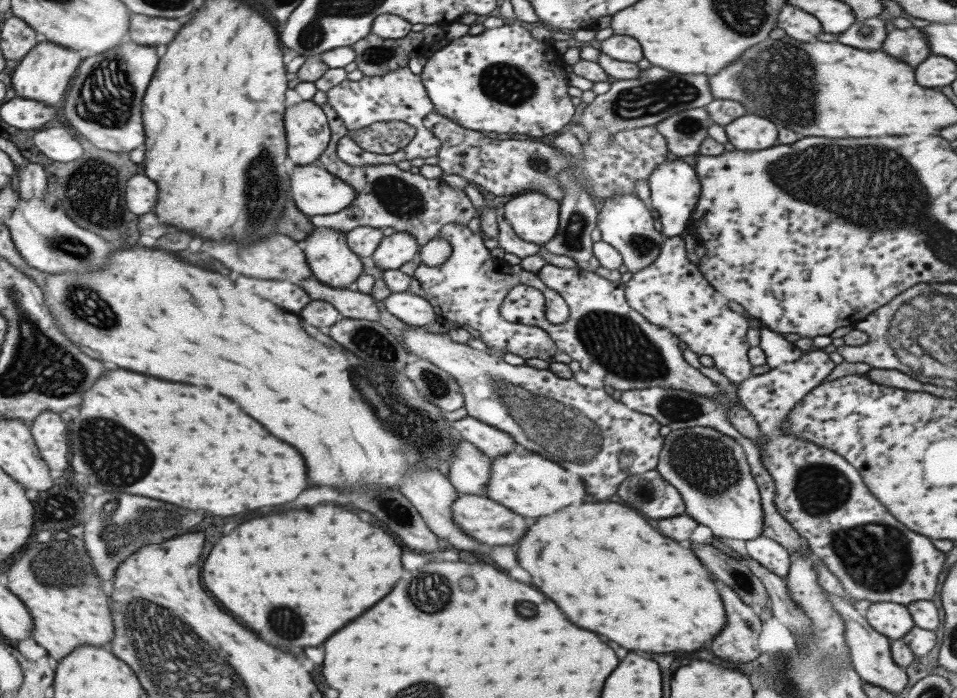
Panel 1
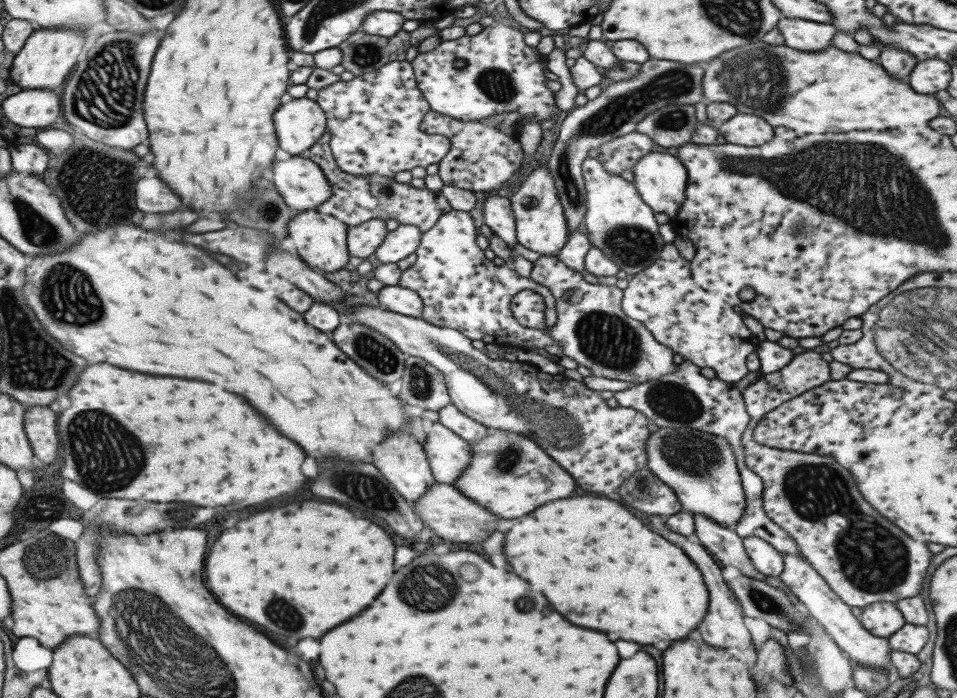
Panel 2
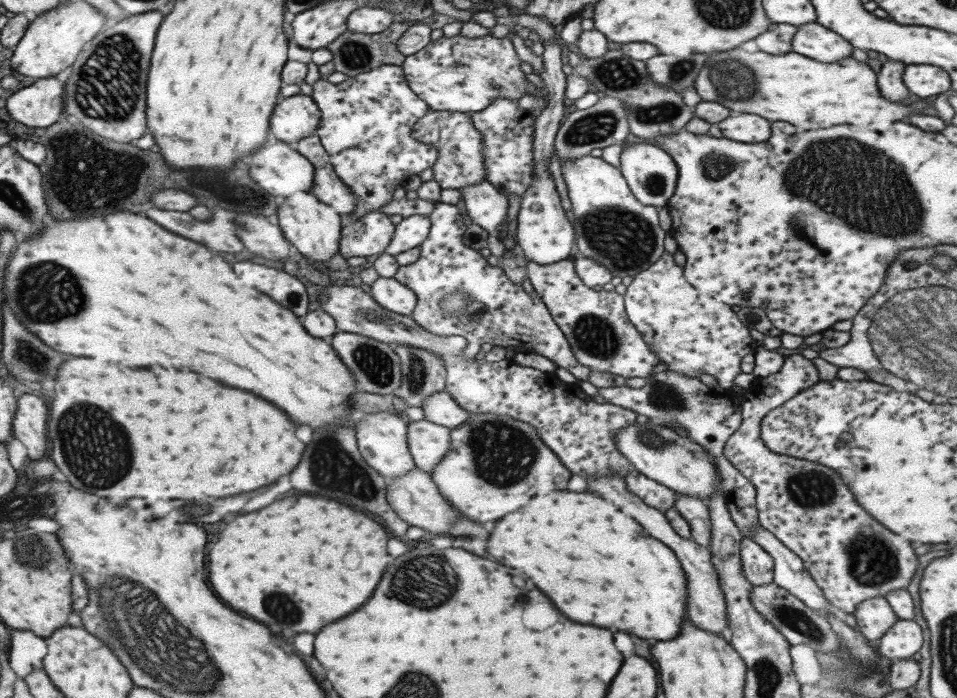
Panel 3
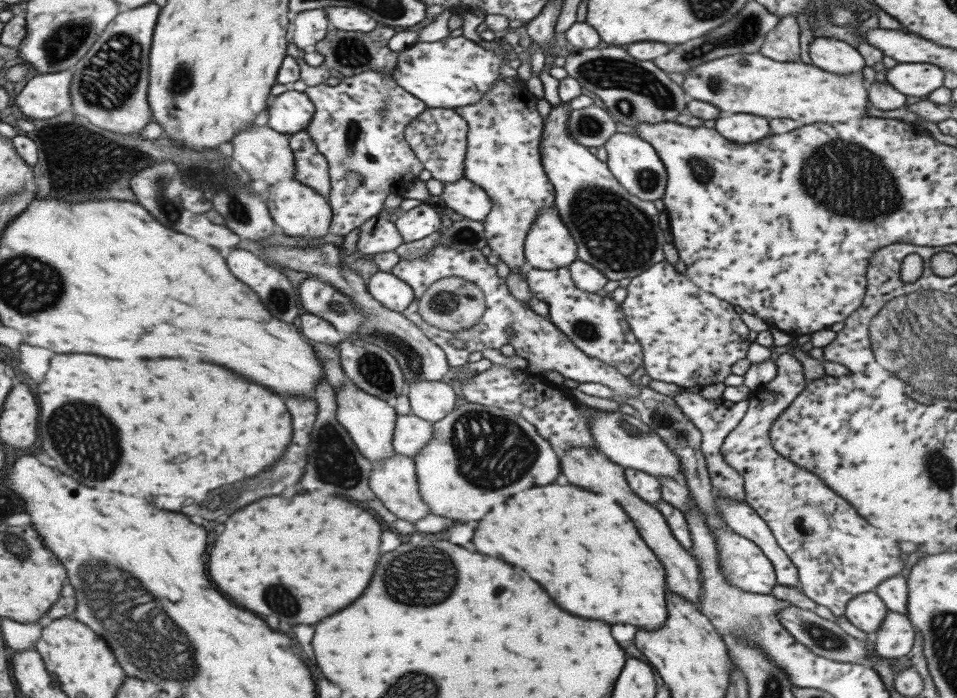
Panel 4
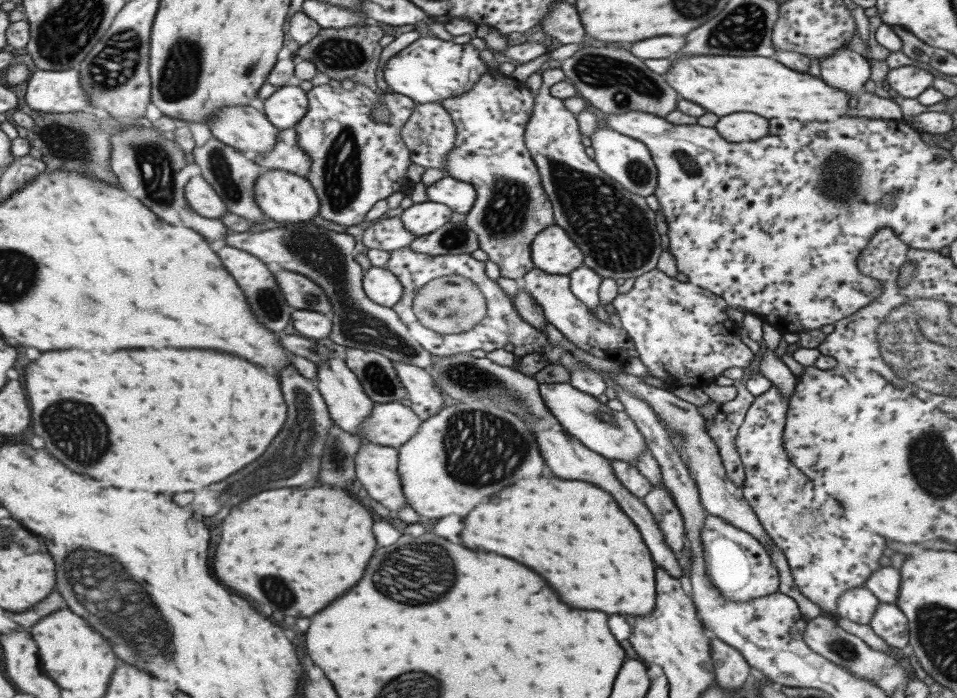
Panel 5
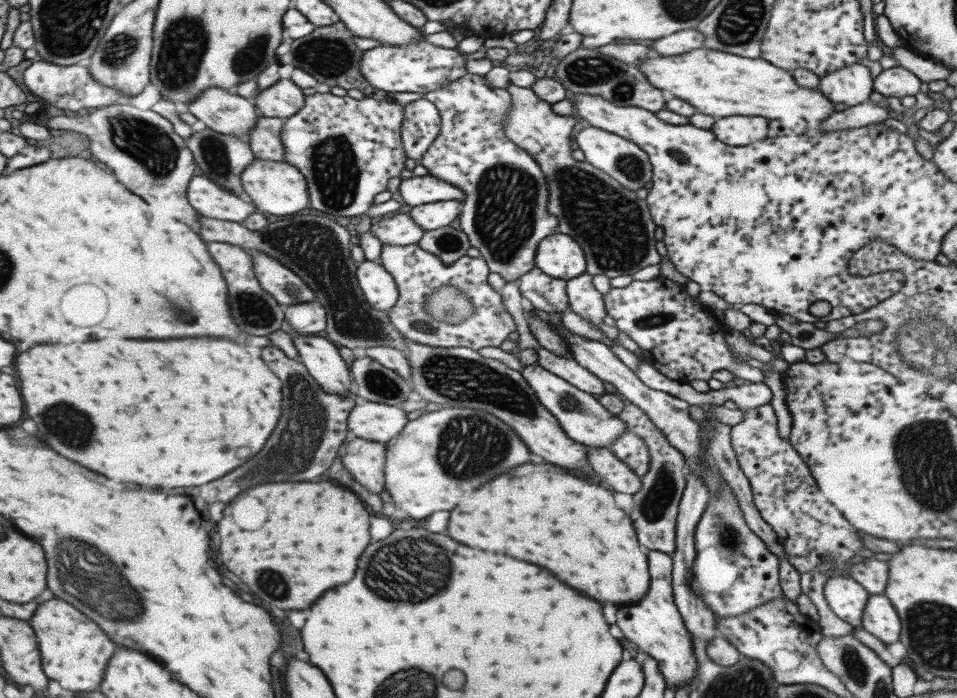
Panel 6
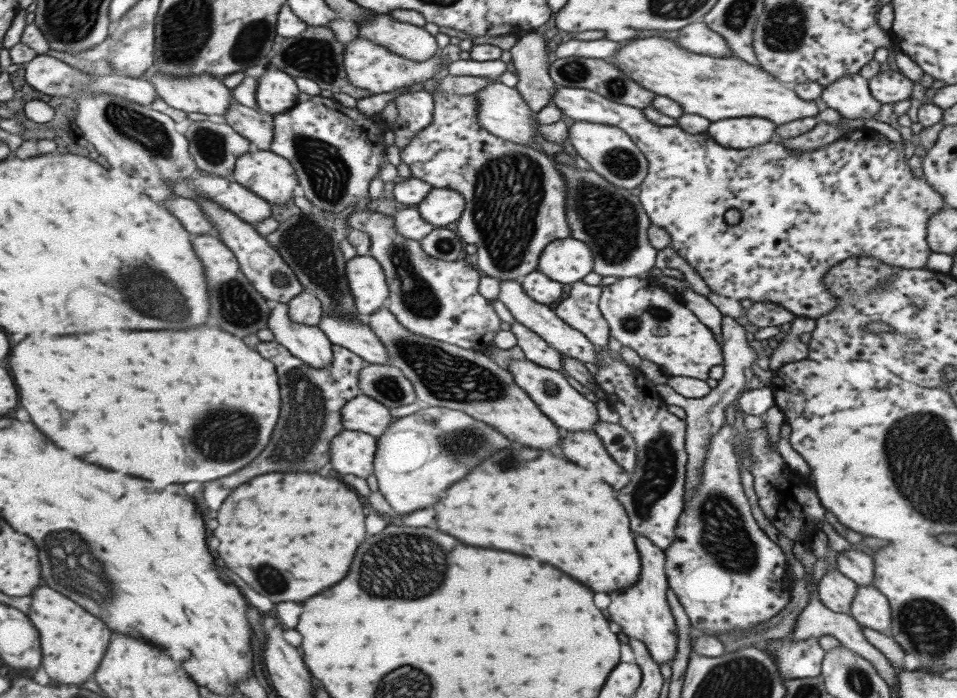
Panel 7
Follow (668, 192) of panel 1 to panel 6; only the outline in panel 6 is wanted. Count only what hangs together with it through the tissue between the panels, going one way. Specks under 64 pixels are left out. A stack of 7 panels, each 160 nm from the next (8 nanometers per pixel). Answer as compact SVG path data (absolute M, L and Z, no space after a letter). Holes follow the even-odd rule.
M587 125L575 135L575 144L583 152L585 162L608 174L623 188L636 191L649 185L652 166L645 152L633 142L629 142L615 133L605 132L600 128Z

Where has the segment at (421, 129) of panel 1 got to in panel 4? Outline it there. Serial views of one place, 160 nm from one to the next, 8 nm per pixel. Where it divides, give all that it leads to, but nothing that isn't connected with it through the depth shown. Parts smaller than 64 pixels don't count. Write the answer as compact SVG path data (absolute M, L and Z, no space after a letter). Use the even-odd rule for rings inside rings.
M372 71L361 72L351 77L341 77L337 85L325 83L308 86L304 92L315 105L315 114L304 131L308 133L317 152L328 161L328 175L331 188L327 201L331 205L332 220L328 232L339 236L346 235L353 228L358 228L366 219L383 212L383 200L389 194L402 196L417 175L424 168L415 158L403 136L405 126L426 107L419 99L405 92L392 79L392 76L381 75ZM385 108L383 114L379 110Z

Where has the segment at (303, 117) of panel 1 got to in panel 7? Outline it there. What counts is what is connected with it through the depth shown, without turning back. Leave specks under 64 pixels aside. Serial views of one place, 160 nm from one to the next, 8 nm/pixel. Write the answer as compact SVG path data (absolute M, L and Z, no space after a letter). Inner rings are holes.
M266 69L258 78L257 100L259 108L270 115L281 114L288 111L297 103L297 94L300 90L296 87L295 79L285 72Z

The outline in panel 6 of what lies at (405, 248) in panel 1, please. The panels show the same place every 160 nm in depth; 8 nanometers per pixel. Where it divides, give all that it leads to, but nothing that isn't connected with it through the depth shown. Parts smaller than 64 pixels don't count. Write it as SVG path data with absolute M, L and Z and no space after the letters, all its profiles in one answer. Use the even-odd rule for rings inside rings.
M442 200L412 206L408 215L424 231L447 226L460 213L459 201Z

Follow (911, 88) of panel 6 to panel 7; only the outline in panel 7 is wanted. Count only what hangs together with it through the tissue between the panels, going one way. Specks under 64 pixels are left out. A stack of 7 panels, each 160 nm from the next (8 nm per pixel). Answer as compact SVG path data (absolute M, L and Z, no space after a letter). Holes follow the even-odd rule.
M894 68L891 71L879 71L868 80L869 92L880 104L895 103L909 98L911 88L911 81Z

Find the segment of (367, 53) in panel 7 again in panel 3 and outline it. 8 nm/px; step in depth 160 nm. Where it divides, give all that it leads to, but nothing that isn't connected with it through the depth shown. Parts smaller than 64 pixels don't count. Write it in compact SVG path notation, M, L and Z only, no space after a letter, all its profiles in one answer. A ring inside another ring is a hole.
M488 33L478 38L441 35L415 54L405 56L400 66L407 86L429 109L470 114L487 107L497 97L517 101L526 93L520 63L508 36L496 38Z

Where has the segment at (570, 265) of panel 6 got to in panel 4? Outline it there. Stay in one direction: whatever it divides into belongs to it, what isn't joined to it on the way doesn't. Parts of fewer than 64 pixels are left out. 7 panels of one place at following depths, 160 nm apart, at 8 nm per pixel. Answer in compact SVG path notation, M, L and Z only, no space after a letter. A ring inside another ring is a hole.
M553 204L537 212L527 231L523 252L526 268L538 270L569 267L577 258L576 244Z

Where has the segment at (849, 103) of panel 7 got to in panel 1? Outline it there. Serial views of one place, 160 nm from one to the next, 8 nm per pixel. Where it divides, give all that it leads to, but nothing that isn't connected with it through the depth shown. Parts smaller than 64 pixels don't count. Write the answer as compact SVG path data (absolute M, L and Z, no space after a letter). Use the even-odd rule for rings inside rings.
M786 3L778 12L776 27L785 32L787 39L799 42L814 42L815 36L822 32L821 25L814 16Z

